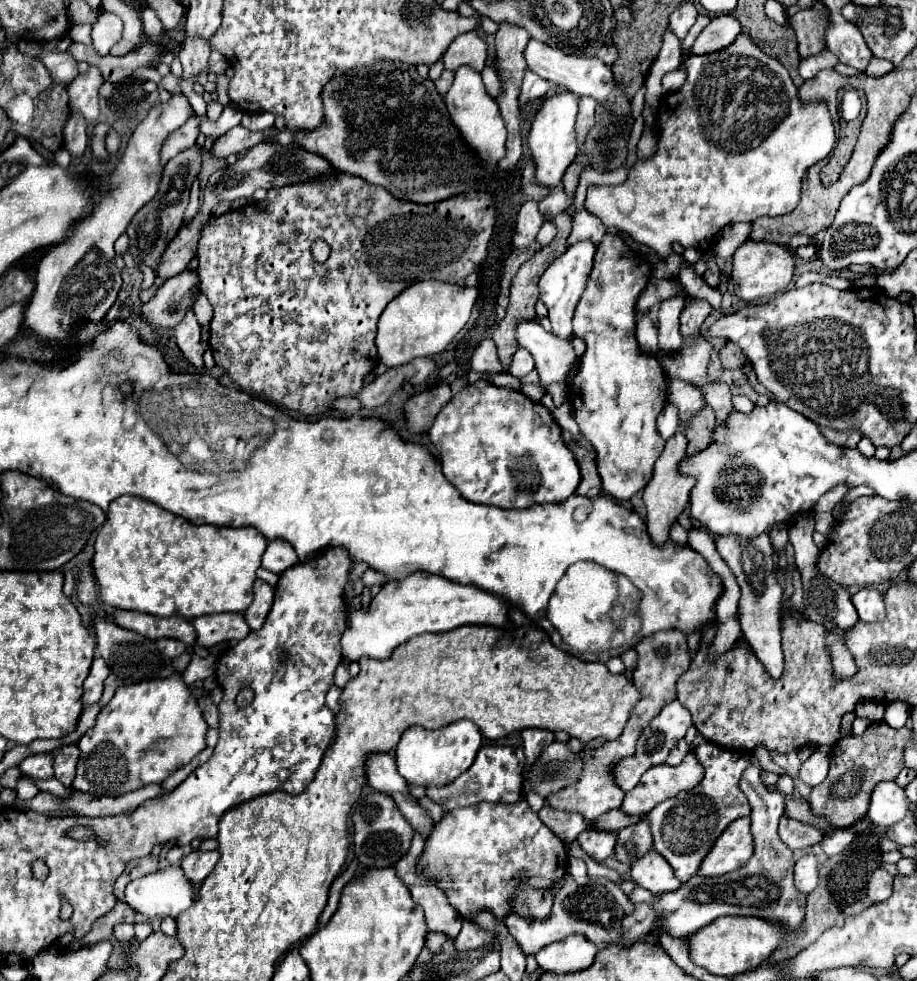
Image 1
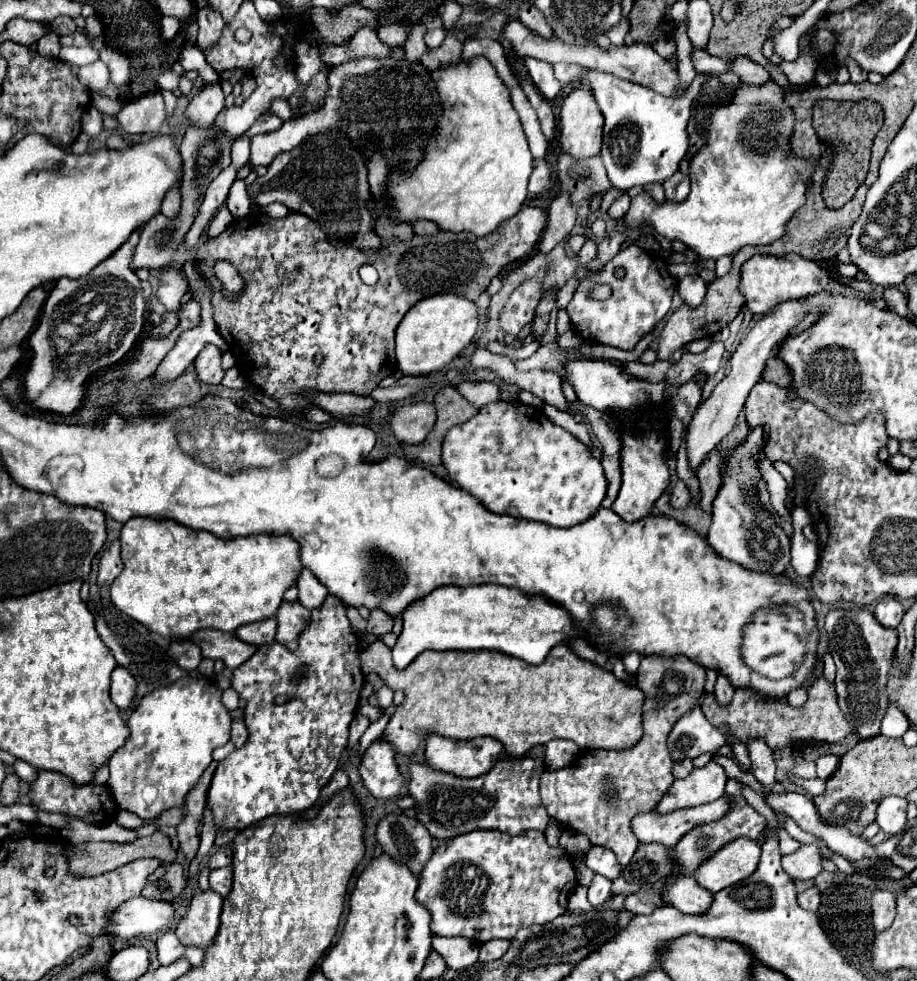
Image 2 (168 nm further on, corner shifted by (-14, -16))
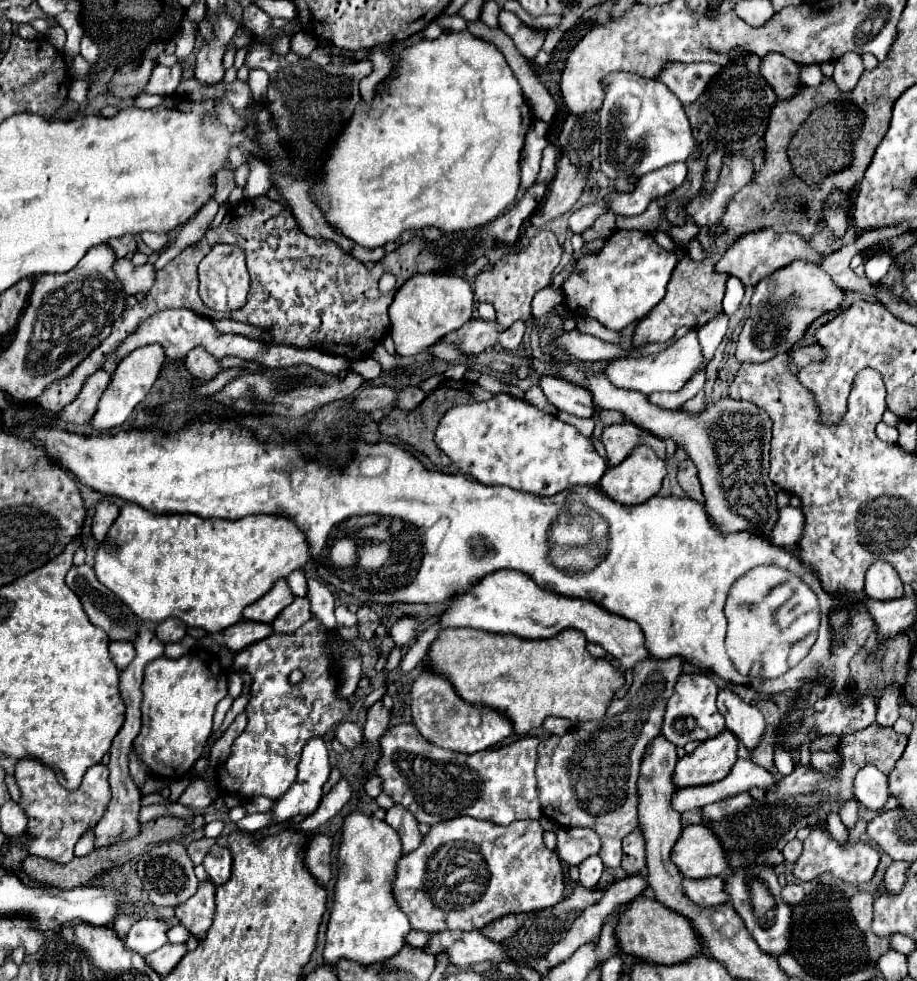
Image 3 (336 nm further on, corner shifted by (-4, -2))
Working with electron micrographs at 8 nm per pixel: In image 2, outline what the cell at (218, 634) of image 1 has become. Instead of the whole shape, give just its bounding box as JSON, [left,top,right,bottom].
[235,618,277,646]

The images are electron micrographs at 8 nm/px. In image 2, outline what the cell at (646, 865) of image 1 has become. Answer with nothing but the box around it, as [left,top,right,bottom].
[661,874,713,914]

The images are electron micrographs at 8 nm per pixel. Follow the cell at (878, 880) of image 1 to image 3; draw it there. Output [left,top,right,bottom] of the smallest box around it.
[849,892,873,930]

